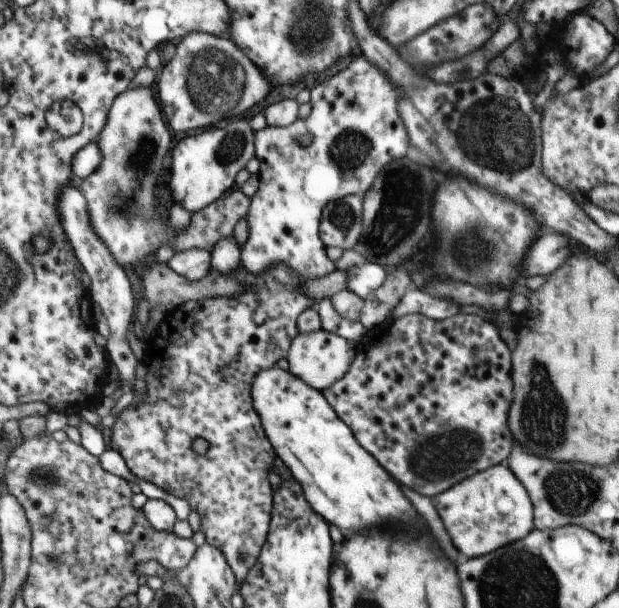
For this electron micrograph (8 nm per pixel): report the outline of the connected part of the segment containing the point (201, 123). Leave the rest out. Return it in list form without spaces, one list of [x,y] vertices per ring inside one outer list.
[[[192,32],[184,36],[174,48],[174,56],[169,62],[164,62],[158,70],[157,94],[159,106],[164,120],[175,132],[187,130],[207,130],[213,128],[221,120],[232,121],[243,116],[249,108],[265,100],[266,96],[274,89],[272,82],[247,55],[227,36],[215,36],[209,33]]]

